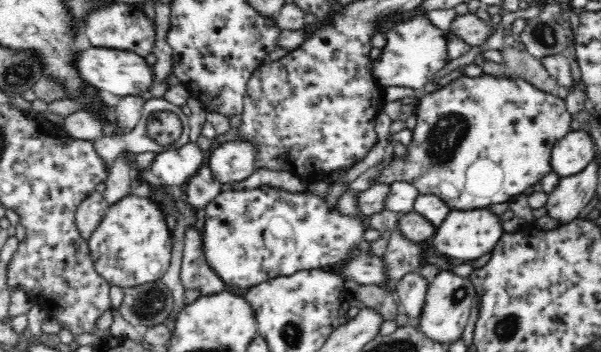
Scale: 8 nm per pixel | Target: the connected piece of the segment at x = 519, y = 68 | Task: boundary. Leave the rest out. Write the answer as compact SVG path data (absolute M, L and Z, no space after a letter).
M505 46L502 49L506 71L511 76L523 78L535 88L552 94L557 86L556 79L545 69L540 59L533 57L526 50L520 51L514 46Z

